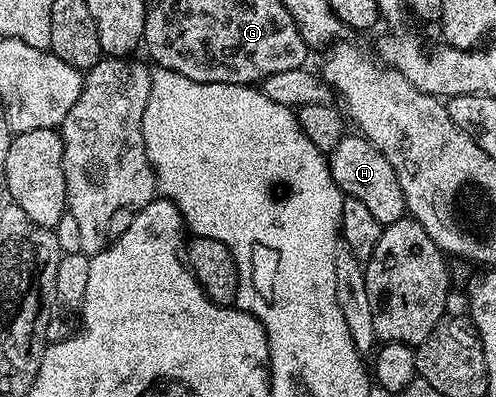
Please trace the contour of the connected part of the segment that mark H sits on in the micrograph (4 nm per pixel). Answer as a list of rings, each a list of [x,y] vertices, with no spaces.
[[[347,134],[335,146],[333,152],[328,153],[329,173],[337,188],[348,199],[363,202],[371,214],[383,226],[400,220],[406,215],[403,190],[399,186],[399,178],[395,178],[395,170],[391,170],[391,162],[387,162],[385,155],[364,136],[360,134]]]

